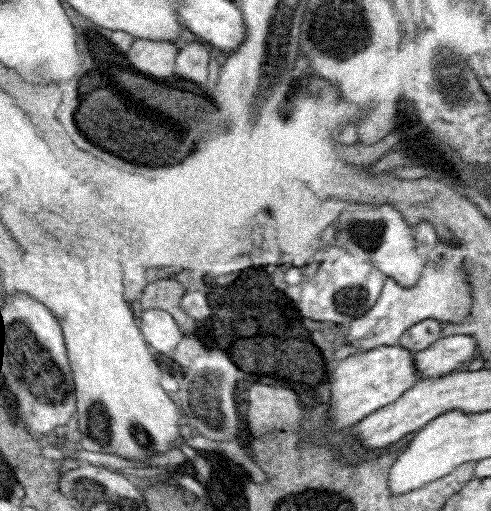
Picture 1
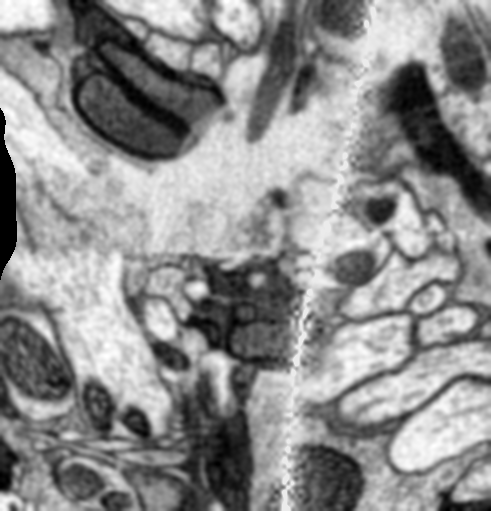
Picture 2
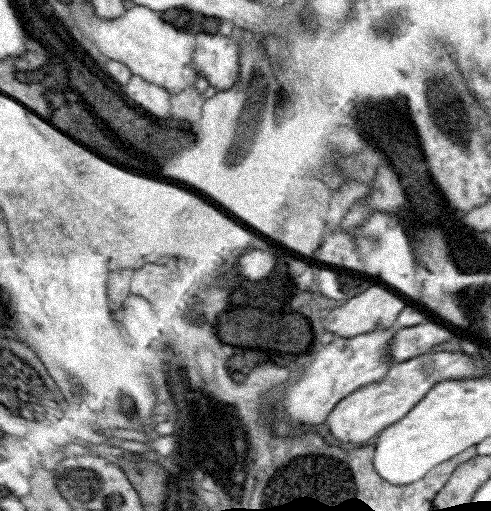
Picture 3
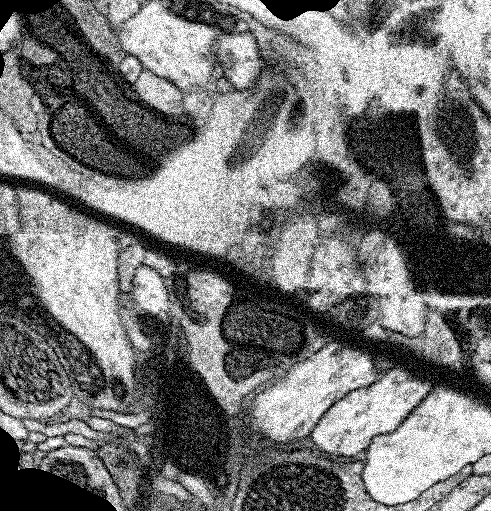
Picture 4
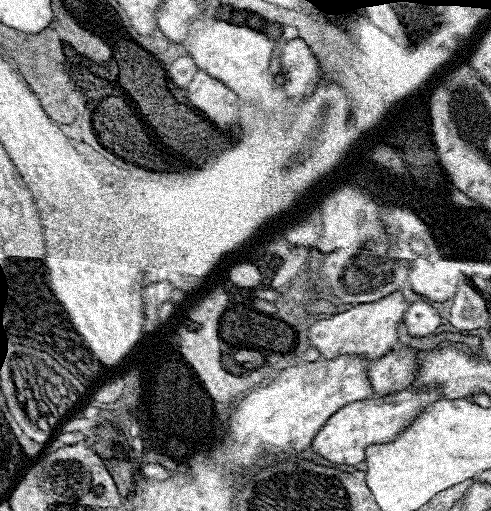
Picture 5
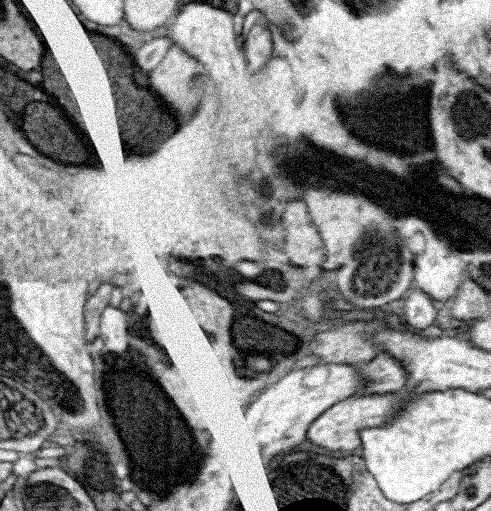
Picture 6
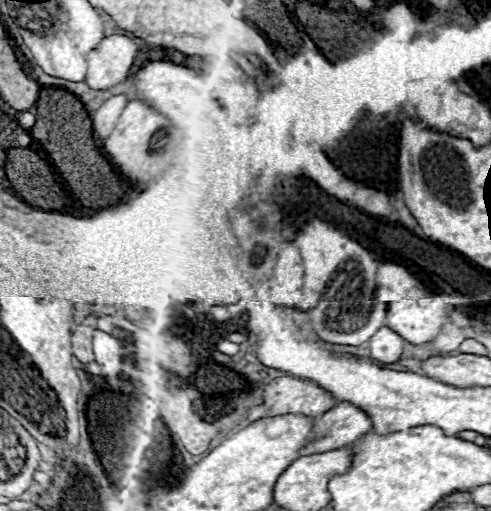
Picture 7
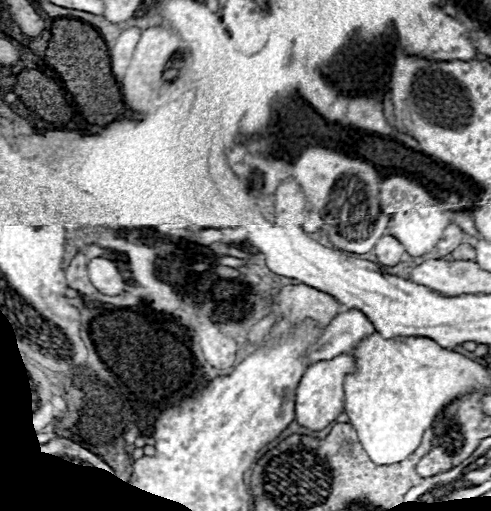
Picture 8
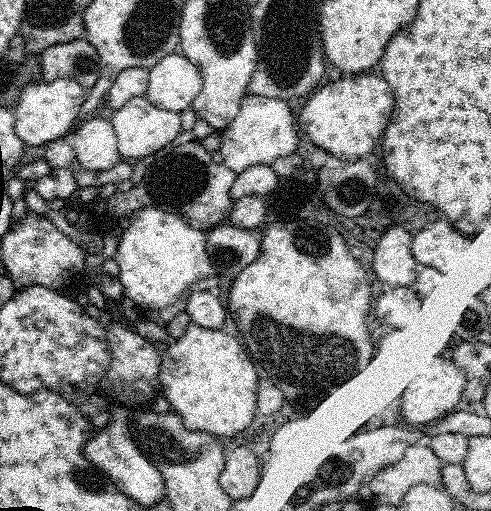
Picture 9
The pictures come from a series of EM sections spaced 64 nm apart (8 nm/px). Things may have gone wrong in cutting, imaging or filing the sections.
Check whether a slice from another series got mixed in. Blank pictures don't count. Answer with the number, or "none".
9

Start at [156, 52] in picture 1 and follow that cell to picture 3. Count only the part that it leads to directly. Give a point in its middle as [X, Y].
[154, 98]

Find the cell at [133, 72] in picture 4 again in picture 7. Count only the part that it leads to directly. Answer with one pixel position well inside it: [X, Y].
[105, 119]

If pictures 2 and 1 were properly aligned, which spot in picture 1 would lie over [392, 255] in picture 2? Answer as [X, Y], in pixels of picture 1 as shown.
[388, 284]

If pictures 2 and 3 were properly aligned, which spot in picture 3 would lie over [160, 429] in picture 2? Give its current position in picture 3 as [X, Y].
[157, 424]

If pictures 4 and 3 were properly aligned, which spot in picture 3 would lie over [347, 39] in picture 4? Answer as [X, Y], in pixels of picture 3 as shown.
[318, 30]

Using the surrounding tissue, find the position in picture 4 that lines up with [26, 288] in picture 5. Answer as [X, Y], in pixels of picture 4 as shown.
[1, 264]

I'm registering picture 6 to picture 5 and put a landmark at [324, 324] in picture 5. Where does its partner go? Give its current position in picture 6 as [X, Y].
[331, 333]

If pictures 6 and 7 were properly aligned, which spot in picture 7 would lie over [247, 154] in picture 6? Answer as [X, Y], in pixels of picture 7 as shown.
[240, 195]

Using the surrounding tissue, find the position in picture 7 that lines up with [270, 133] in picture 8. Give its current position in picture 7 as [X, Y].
[277, 205]

